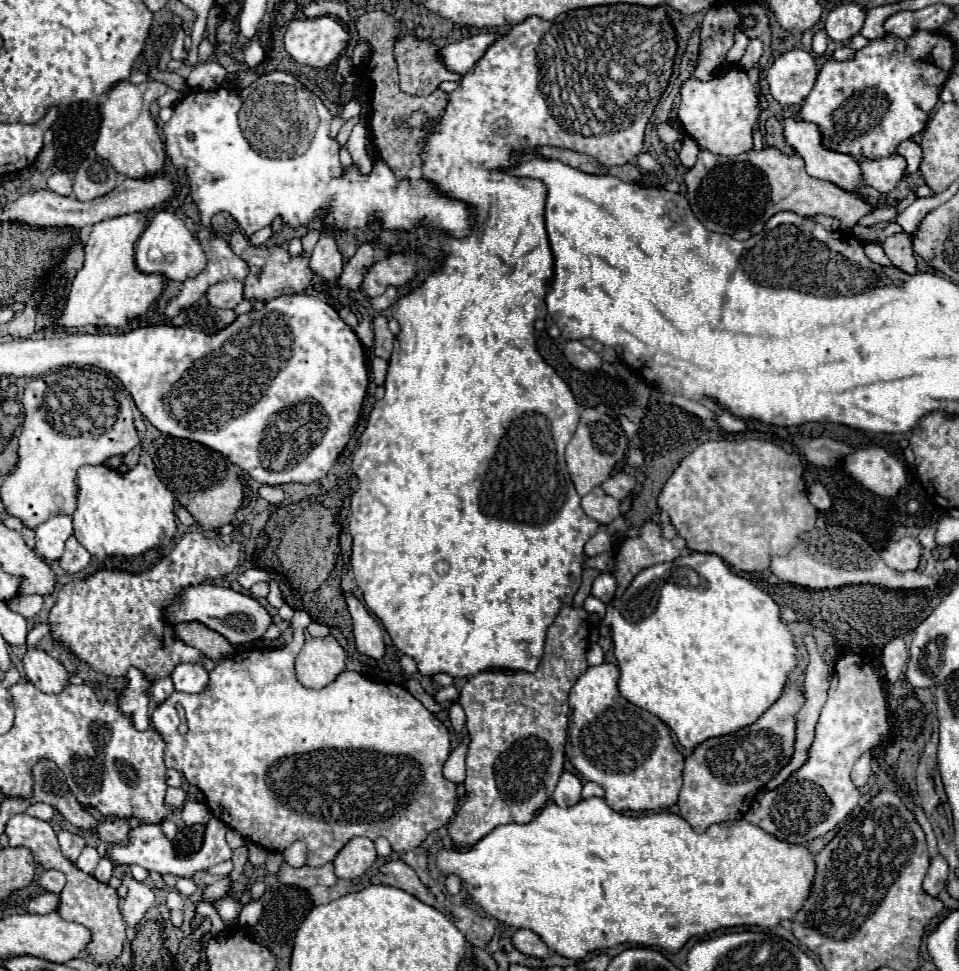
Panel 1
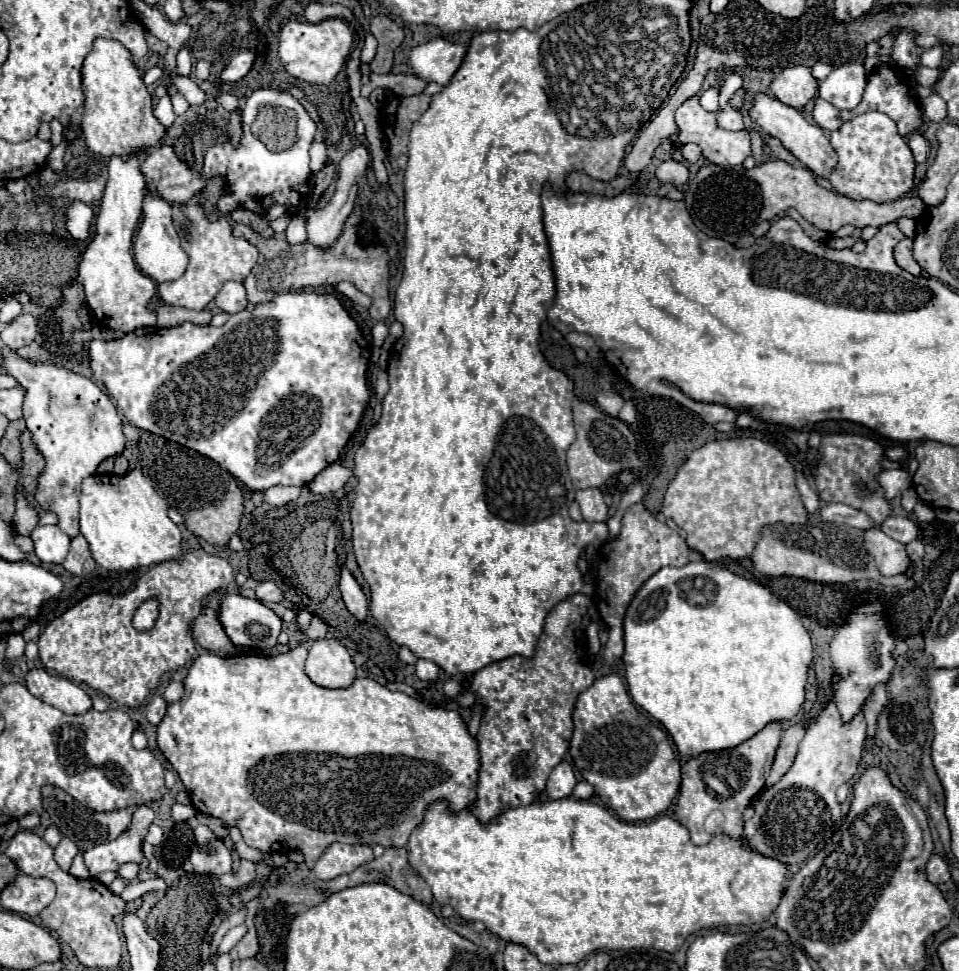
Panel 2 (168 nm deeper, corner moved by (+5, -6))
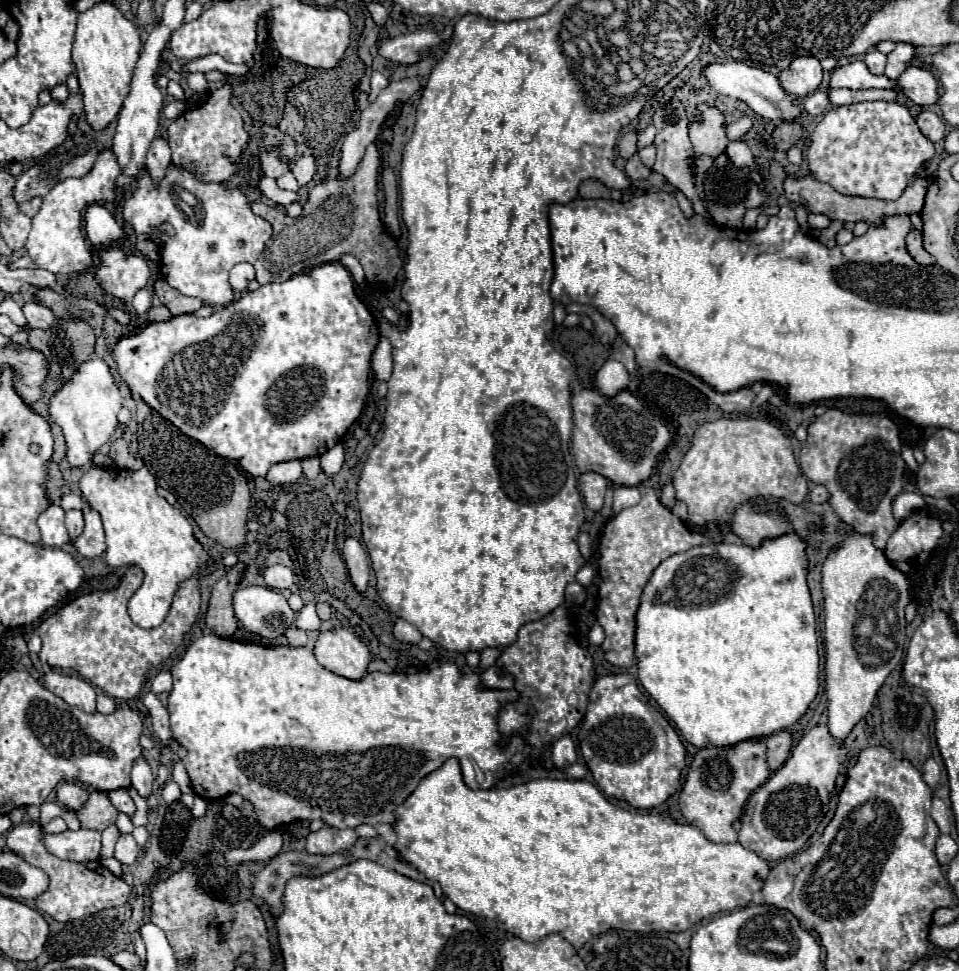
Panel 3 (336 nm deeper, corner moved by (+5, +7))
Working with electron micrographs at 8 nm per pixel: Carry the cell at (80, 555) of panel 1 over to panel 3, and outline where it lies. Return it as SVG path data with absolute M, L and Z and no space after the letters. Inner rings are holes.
M92 508L84 510L84 532L82 536L74 542L76 550L86 556L86 558L96 558L106 550L106 540L104 540L104 528L102 528L102 520L98 516L98 512L94 512Z

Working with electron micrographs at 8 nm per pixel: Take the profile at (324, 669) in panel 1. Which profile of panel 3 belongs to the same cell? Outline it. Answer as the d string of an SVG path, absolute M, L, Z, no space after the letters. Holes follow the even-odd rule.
M346 628L320 632L320 638L314 646L314 656L324 668L350 680L360 680L370 662L368 646Z

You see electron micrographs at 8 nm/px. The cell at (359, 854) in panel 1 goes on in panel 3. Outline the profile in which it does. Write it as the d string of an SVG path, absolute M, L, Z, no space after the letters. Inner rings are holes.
M324 826L318 832L310 832L306 836L306 852L310 854L334 854L344 852L358 840L358 834L354 830L340 830Z

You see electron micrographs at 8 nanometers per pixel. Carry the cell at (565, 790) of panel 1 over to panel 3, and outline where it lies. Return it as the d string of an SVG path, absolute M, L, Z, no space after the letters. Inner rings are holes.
M570 734L566 736L560 736L554 744L552 744L552 760L556 764L556 768L564 770L566 766L574 764L578 758L576 754L576 746L574 746L574 740Z

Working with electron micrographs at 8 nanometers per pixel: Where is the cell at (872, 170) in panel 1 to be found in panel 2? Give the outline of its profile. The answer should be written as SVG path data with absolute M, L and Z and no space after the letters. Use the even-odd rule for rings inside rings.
M878 111L862 113L838 131L830 133L830 143L838 153L838 165L830 175L834 191L850 199L872 199L878 203L900 199L912 189L914 179L914 157L904 137L898 135L896 123Z

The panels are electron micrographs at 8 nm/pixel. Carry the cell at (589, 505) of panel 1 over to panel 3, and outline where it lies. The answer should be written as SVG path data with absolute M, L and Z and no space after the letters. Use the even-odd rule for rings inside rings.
M586 472L580 476L580 490L582 490L584 502L594 512L602 508L606 488L608 488L608 480L596 472Z

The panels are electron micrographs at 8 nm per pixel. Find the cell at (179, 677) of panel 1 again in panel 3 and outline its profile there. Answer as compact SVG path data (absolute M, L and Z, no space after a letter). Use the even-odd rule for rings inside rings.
M170 672L156 674L156 678L152 680L152 692L162 694L162 692L170 692L170 688L172 688L172 674Z

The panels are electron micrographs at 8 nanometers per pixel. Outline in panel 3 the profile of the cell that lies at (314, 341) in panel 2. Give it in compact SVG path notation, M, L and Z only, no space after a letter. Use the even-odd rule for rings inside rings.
M340 262L320 264L312 268L306 274L298 274L288 278L280 284L266 284L260 286L254 292L242 292L238 294L232 304L228 304L222 310L216 310L208 318L198 318L194 314L182 314L174 316L166 322L154 322L148 324L142 332L136 336L122 338L116 344L114 360L118 364L118 372L124 380L124 384L130 388L132 394L138 394L146 404L150 404L154 410L158 410L166 420L170 420L176 428L180 428L186 436L202 442L206 448L214 450L222 458L238 460L240 466L250 472L252 476L266 476L270 466L286 460L300 460L306 456L322 456L326 450L330 450L352 426L352 422L360 416L366 396L368 396L368 372L370 372L370 356L378 344L378 324L374 322L368 308L360 302L360 298L354 292L354 280L350 272Z

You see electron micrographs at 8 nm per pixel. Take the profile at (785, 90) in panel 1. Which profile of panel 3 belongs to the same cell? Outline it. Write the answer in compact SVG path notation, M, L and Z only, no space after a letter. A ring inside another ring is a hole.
M800 56L786 70L780 72L782 88L794 98L804 98L816 92L820 82L822 66L814 56Z

